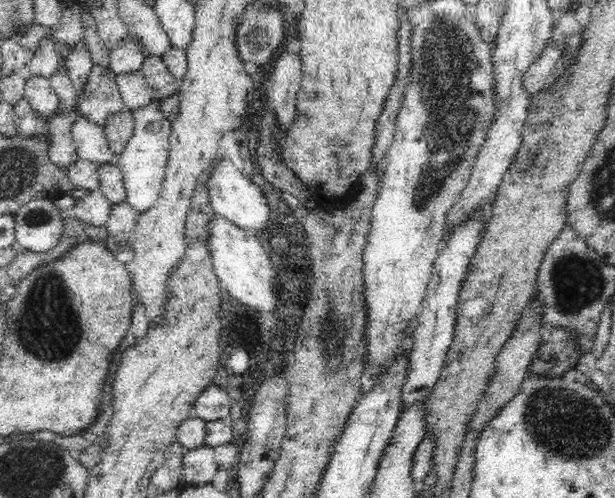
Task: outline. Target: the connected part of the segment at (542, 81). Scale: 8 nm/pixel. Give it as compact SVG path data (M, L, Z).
M550 41L540 59L522 75L522 86L528 90L530 99L547 87L554 76L557 76L562 55L564 55L564 50L556 42Z

